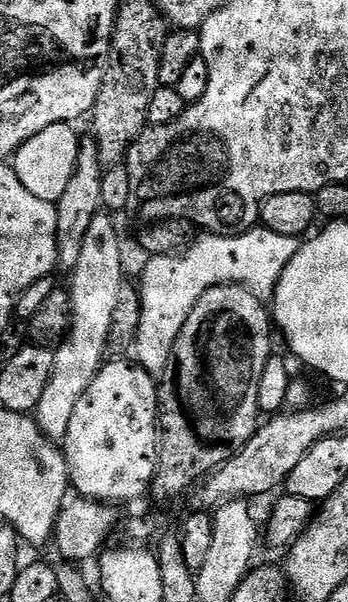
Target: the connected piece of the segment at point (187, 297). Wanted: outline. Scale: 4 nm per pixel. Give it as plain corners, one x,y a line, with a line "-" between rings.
260,225
244,235
201,233
198,236
176,255
152,256
141,271
141,312
135,361
154,377
160,377
168,365
175,341
187,317
191,317
191,309
195,309
199,297
203,297
207,289
233,283
236,287
247,289
259,300
272,300
279,277
283,277
283,269
287,269
299,246
298,237
283,237

